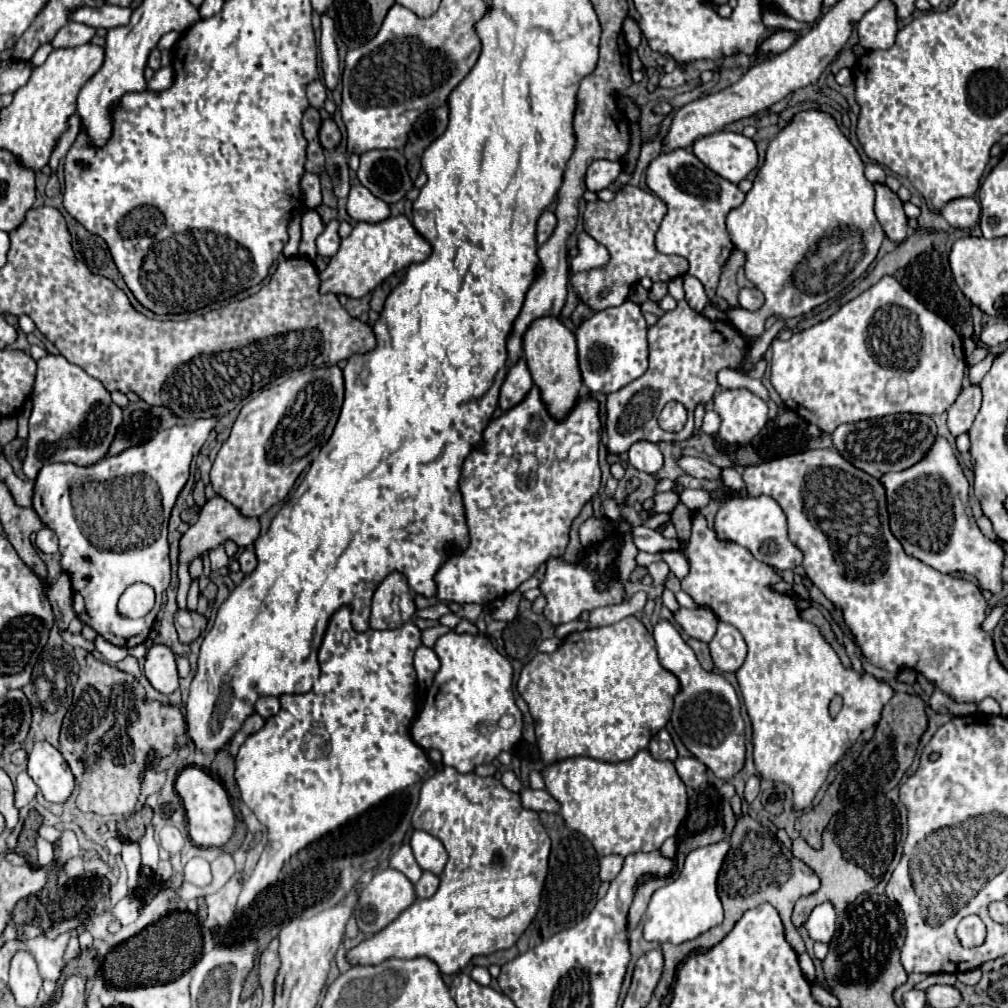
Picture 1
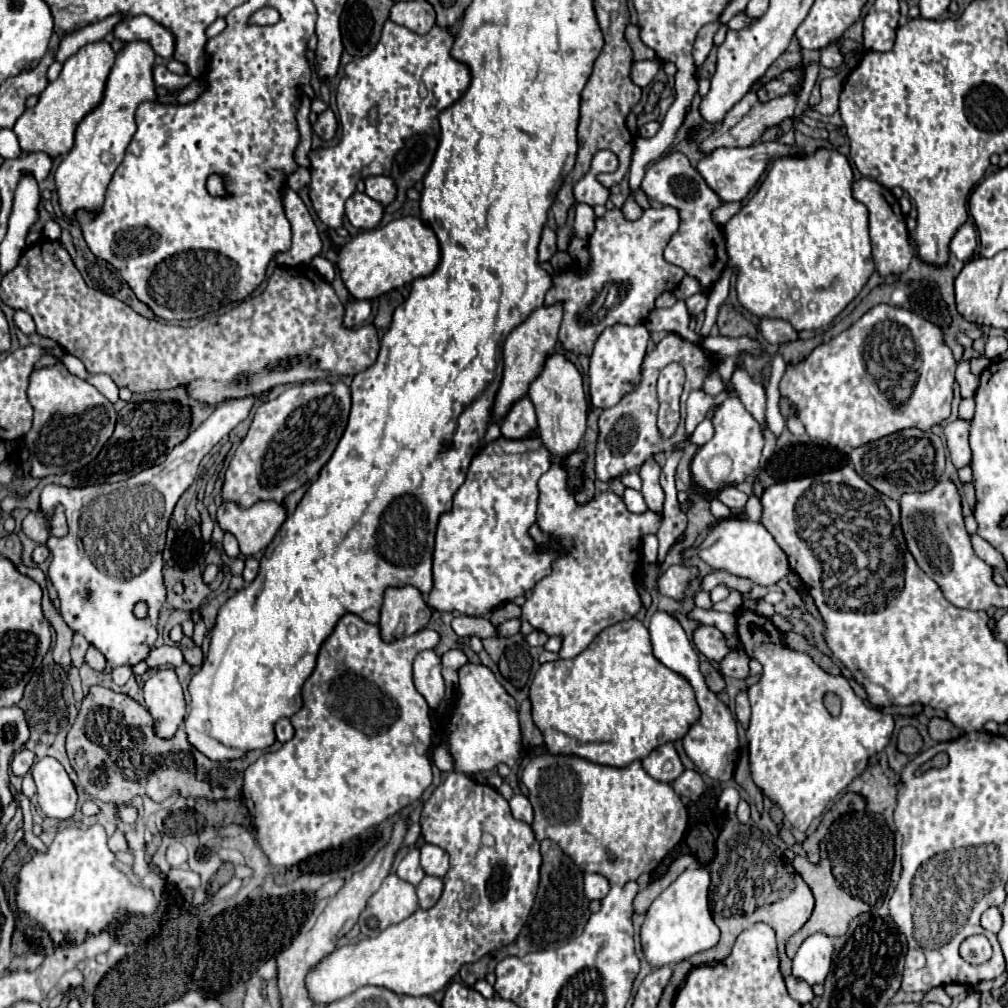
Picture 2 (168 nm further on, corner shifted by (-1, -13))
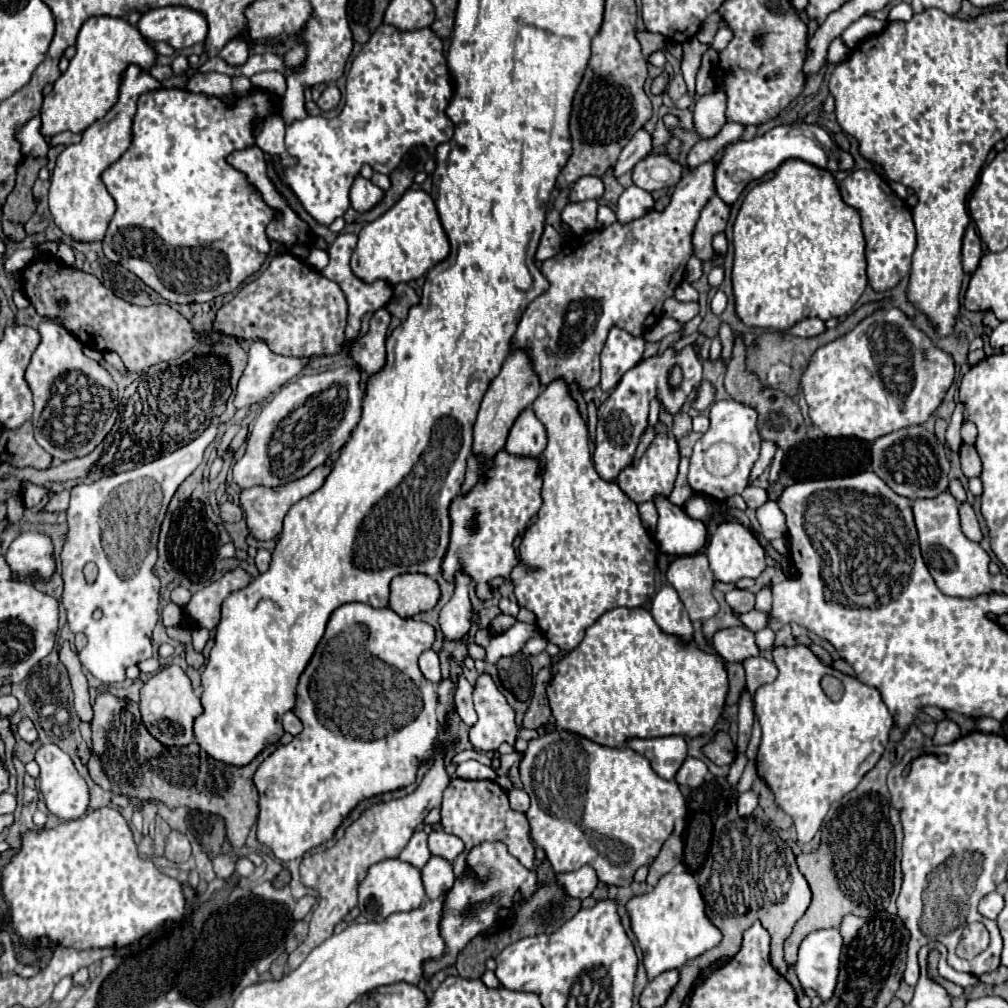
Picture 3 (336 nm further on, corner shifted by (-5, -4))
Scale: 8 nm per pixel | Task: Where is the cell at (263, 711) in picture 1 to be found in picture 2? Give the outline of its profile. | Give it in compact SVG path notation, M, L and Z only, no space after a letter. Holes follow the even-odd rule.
M280 719L280 721L276 723L276 739L278 739L280 743L284 743L284 741L288 741L292 735L294 735L294 729L292 729L290 721L288 721L288 719Z

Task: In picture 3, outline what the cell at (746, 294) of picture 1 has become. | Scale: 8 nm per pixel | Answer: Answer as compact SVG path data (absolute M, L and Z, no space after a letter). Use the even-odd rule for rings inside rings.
M806 318L800 324L796 324L794 328L790 328L792 336L804 336L804 338L814 338L818 334L822 334L826 330L824 320L820 318Z

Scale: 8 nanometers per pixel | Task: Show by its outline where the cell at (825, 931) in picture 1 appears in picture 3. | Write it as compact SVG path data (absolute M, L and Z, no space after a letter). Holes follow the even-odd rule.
M838 928L810 932L798 950L796 974L802 988L812 988L822 998L830 1000L840 972L842 936Z

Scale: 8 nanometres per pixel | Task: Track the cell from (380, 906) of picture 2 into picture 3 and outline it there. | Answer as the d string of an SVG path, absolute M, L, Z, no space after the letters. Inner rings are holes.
M388 858L378 864L372 864L358 886L358 908L360 914L370 922L386 920L390 914L396 912L416 910L424 904L424 900L426 900L426 892L420 880L420 870L398 858Z

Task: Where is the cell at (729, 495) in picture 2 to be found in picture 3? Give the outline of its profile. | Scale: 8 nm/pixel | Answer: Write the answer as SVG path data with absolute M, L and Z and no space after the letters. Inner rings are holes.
M760 486L746 488L746 490L742 492L742 496L744 496L744 500L746 500L748 508L752 508L752 510L756 510L758 506L762 506L762 504L768 500L768 494L766 494L766 490L764 490L764 488L760 488Z

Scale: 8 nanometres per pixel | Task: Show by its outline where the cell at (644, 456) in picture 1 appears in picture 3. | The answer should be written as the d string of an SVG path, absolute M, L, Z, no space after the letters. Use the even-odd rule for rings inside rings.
M656 496L654 500L656 508L658 508L658 530L656 530L656 542L660 546L660 550L664 554L672 554L672 556L690 556L702 550L702 546L706 544L706 526L700 520L692 520L682 508L674 506L668 498L664 496Z

